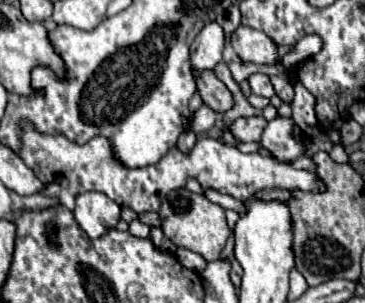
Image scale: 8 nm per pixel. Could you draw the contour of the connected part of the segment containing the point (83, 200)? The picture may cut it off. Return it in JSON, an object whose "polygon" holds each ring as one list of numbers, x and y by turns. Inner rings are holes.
{"polygon":[[84,192,76,196,74,218,78,226,94,240,116,228,120,220,120,206,102,192]]}

